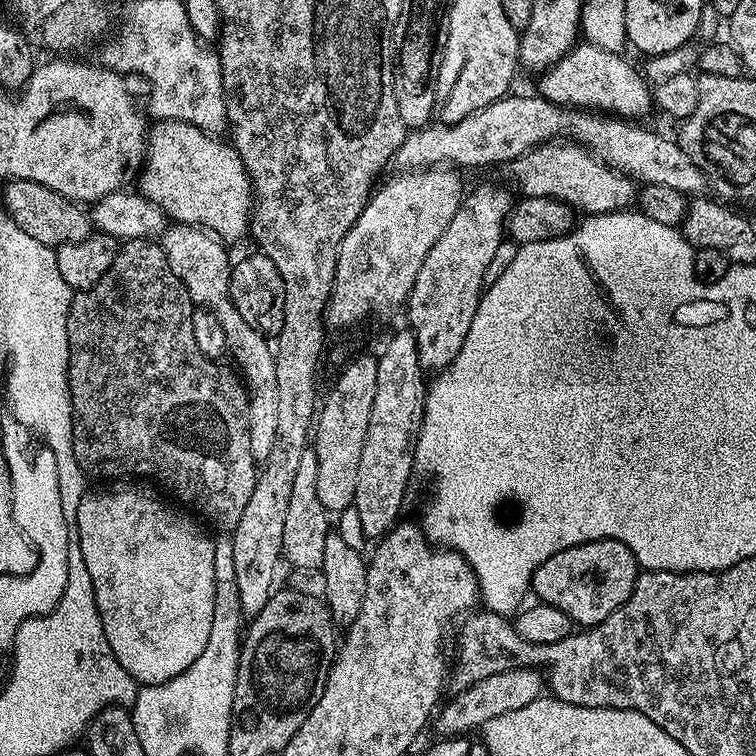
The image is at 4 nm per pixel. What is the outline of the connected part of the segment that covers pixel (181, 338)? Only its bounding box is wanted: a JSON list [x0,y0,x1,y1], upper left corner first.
[66,239,258,530]

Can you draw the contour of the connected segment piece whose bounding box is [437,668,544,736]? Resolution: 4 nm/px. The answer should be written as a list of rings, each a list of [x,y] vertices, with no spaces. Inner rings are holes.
[[[515,668],[500,674],[492,674],[489,678],[484,678],[482,682],[455,693],[451,697],[452,700],[448,702],[446,700],[437,715],[438,726],[443,731],[441,733],[446,736],[466,734],[469,733],[466,732],[468,730],[478,730],[491,718],[518,710],[521,706],[528,706],[530,702],[543,695],[543,692],[544,678],[539,671],[530,668]]]

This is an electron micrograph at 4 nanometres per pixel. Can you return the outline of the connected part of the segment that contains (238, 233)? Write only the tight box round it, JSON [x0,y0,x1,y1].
[138,120,254,242]

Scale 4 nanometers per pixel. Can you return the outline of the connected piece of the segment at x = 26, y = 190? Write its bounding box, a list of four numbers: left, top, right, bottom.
[3,180,93,250]

